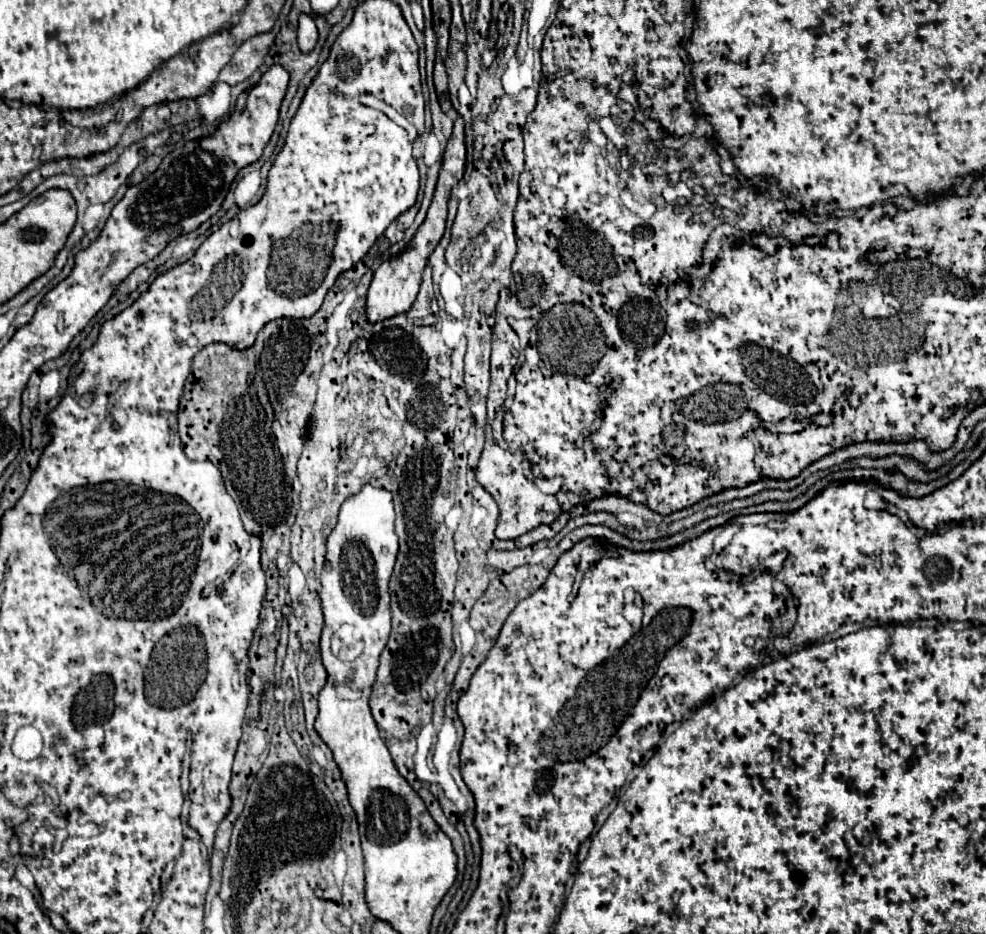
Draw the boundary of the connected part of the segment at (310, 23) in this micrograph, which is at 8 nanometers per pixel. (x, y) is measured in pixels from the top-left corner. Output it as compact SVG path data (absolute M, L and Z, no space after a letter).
M301 14L298 19L297 27L299 49L305 54L311 52L311 50L315 48L315 44L317 44L317 38L319 38L319 32L317 32L317 26L315 26L313 16Z

